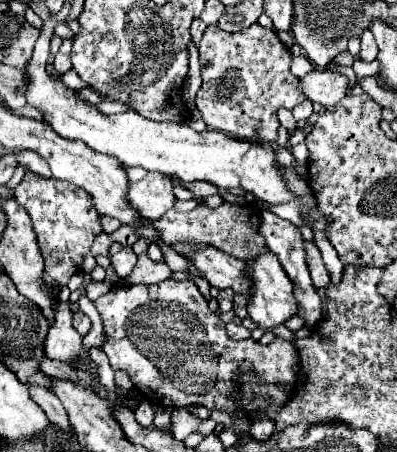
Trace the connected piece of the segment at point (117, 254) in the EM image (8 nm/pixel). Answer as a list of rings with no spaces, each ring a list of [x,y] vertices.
[[[115,242],[111,246],[111,266],[115,268],[119,278],[129,276],[131,270],[135,268],[135,264],[137,264],[137,254],[133,252],[133,248],[121,246],[119,242]]]

